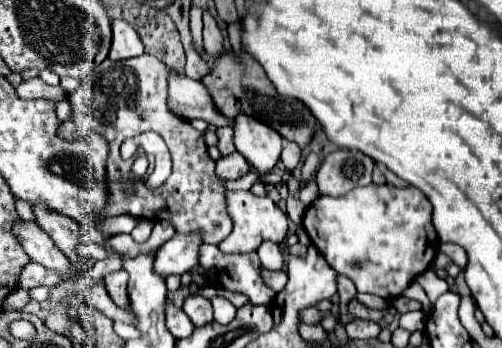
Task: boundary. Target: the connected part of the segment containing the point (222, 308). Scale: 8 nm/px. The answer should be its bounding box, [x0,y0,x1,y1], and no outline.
[210,297,236,325]

